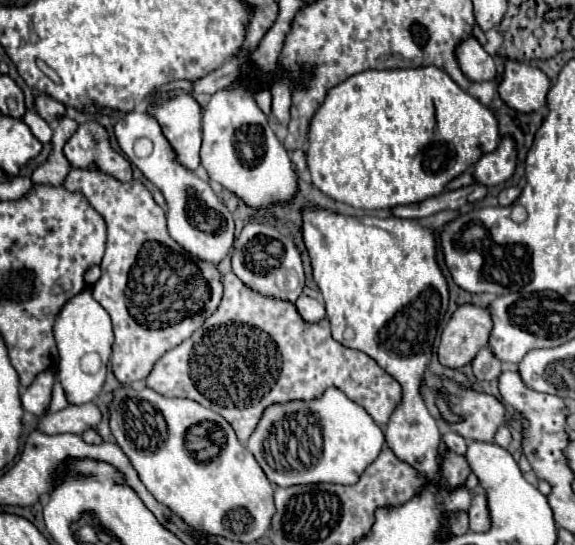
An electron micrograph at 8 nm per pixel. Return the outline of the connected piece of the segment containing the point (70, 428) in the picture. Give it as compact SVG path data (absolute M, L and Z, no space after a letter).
M94 403L68 405L66 409L62 409L58 413L48 411L42 417L42 421L38 423L38 429L48 435L58 435L58 433L82 435L90 427L96 429L100 419L102 419L102 413Z

